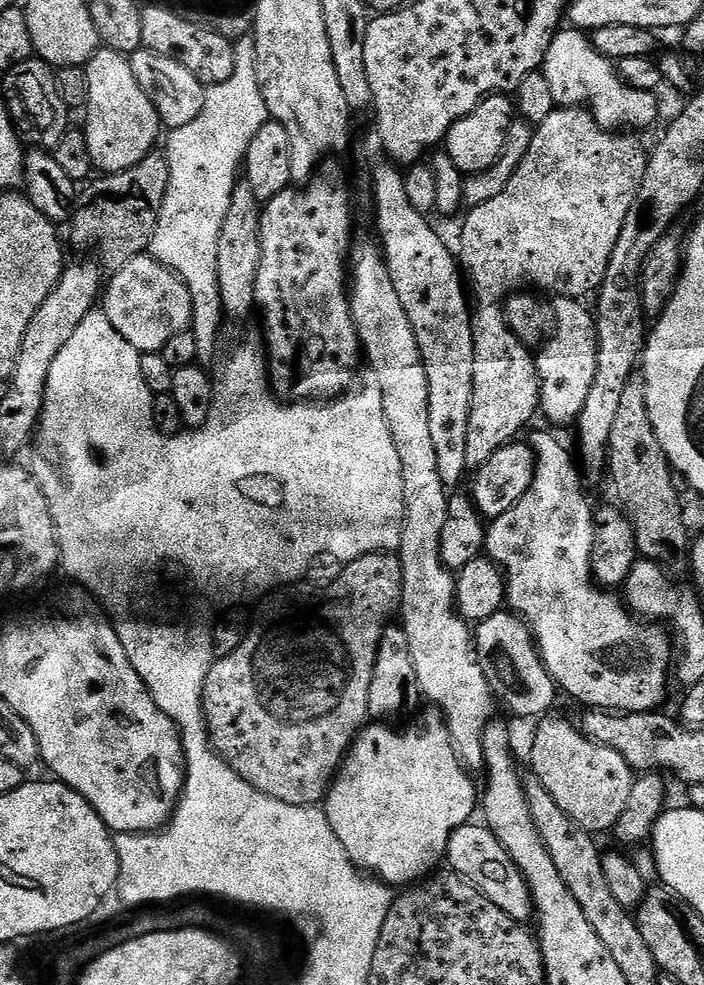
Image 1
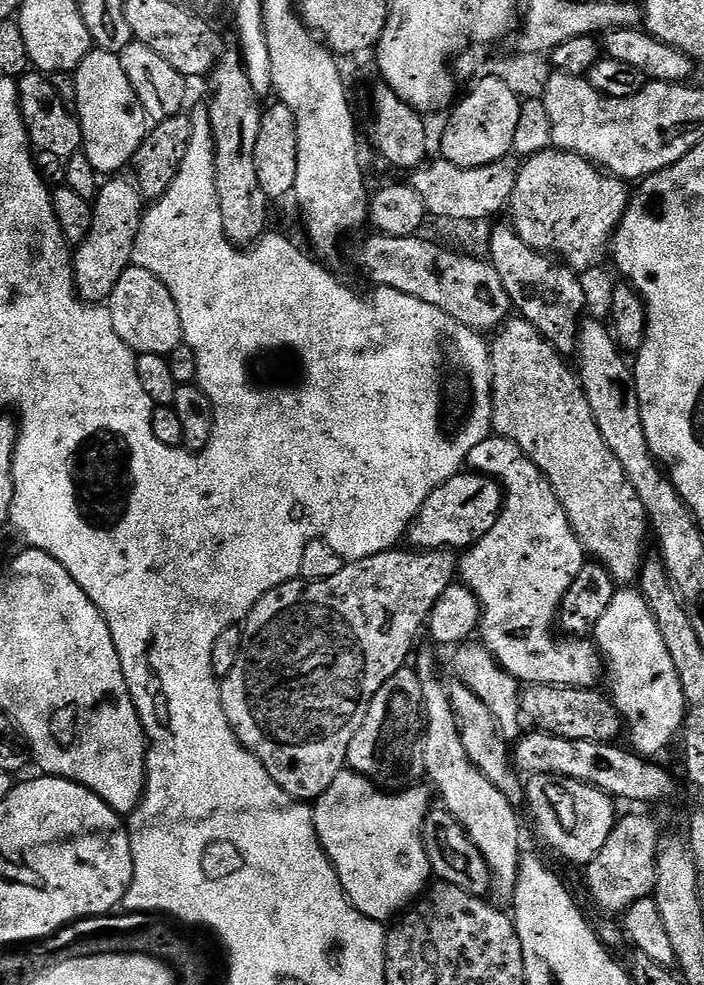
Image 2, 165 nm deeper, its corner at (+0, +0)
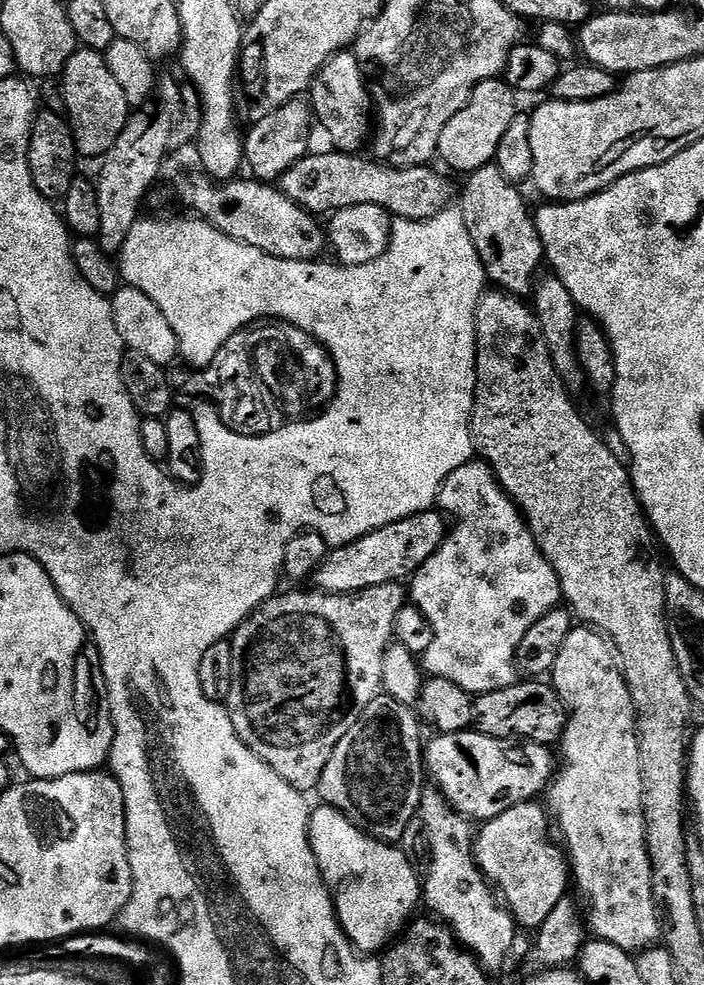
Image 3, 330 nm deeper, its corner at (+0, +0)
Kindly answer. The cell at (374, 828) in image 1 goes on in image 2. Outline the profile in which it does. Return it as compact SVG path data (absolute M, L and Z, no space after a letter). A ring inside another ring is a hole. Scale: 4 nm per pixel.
M341 770L338 778L330 782L330 790L326 790L312 808L312 825L316 827L320 848L334 866L342 890L352 907L371 920L388 922L399 917L429 887L432 867L426 858L422 833L430 805L427 794L416 787L409 786L389 794L364 776L351 770Z

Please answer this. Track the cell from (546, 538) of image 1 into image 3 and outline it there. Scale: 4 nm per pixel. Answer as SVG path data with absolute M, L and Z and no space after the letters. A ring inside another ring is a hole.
M473 458L467 460L462 466L458 466L458 470L454 470L454 474L450 474L450 478L446 478L446 482L440 488L438 504L445 513L452 512L453 518L456 519L456 525L453 528L451 525L450 531L445 535L439 550L427 560L422 568L417 570L416 575L411 577L410 580L411 603L422 610L422 614L428 619L432 627L432 641L427 650L422 654L423 671L429 677L441 676L446 678L469 694L493 692L494 690L509 688L511 684L517 683L518 680L516 651L522 642L522 638L526 638L526 630L530 626L534 626L534 622L538 622L538 618L542 618L551 608L555 608L561 603L562 597L560 595L558 574L552 569L550 562L542 554L534 534L528 529L528 522L525 520L523 512L521 512L518 505L513 502L511 496L500 485L499 480L496 478L496 472L488 465L486 460Z

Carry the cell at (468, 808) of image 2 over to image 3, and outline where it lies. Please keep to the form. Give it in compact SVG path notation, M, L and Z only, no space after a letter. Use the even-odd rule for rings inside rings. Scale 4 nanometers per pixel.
M435 786L425 787L420 799L418 819L426 837L427 855L432 855L432 861L428 864L428 876L426 872L422 880L423 903L428 903L428 908L432 911L429 913L447 924L455 932L461 945L485 969L502 967L504 959L512 952L518 925L513 920L512 913L498 899L493 885L476 866L473 825L468 817L457 812L448 803L447 798Z

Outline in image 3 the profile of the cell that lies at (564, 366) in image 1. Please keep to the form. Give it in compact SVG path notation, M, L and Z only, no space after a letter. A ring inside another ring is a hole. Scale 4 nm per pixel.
M490 163L486 167L484 167L482 170L478 170L477 172L471 173L467 177L468 180L464 184L464 201L460 202L458 204L460 213L462 214L462 218L466 222L466 230L470 230L470 238L474 242L474 250L478 250L478 258L482 262L482 266L484 267L484 275L487 277L489 281L492 280L497 289L502 292L508 292L511 296L518 296L521 298L528 298L533 295L534 289L538 283L538 275L536 276L536 271L539 270L540 264L541 268L542 265L545 263L546 257L544 254L544 247L542 246L542 242L540 241L540 235L538 234L538 230L536 229L536 222L534 219L534 212L533 209L530 207L528 209L528 204L526 201L524 201L524 196L522 193L519 192L517 185L513 183L513 181L510 181L506 178L506 174L502 174L502 170L500 168L497 168L495 163Z

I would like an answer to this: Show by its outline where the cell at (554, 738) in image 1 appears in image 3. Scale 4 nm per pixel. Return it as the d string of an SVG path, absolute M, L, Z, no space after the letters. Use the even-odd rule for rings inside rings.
M527 800L518 806L510 806L510 810L498 814L498 818L483 821L481 828L484 829L481 832L479 829L474 836L477 868L498 889L503 903L521 929L538 930L542 922L550 918L554 906L558 906L558 902L566 899L570 892L570 861L559 843L548 844L548 824L550 828L550 816L545 805L536 800Z

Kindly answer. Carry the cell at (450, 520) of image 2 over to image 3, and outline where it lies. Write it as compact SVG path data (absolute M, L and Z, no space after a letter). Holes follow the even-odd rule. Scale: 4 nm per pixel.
M436 510L420 512L417 516L399 520L354 542L343 544L341 548L332 548L316 571L315 587L327 593L361 592L374 586L407 581L439 550L446 535L443 518Z

